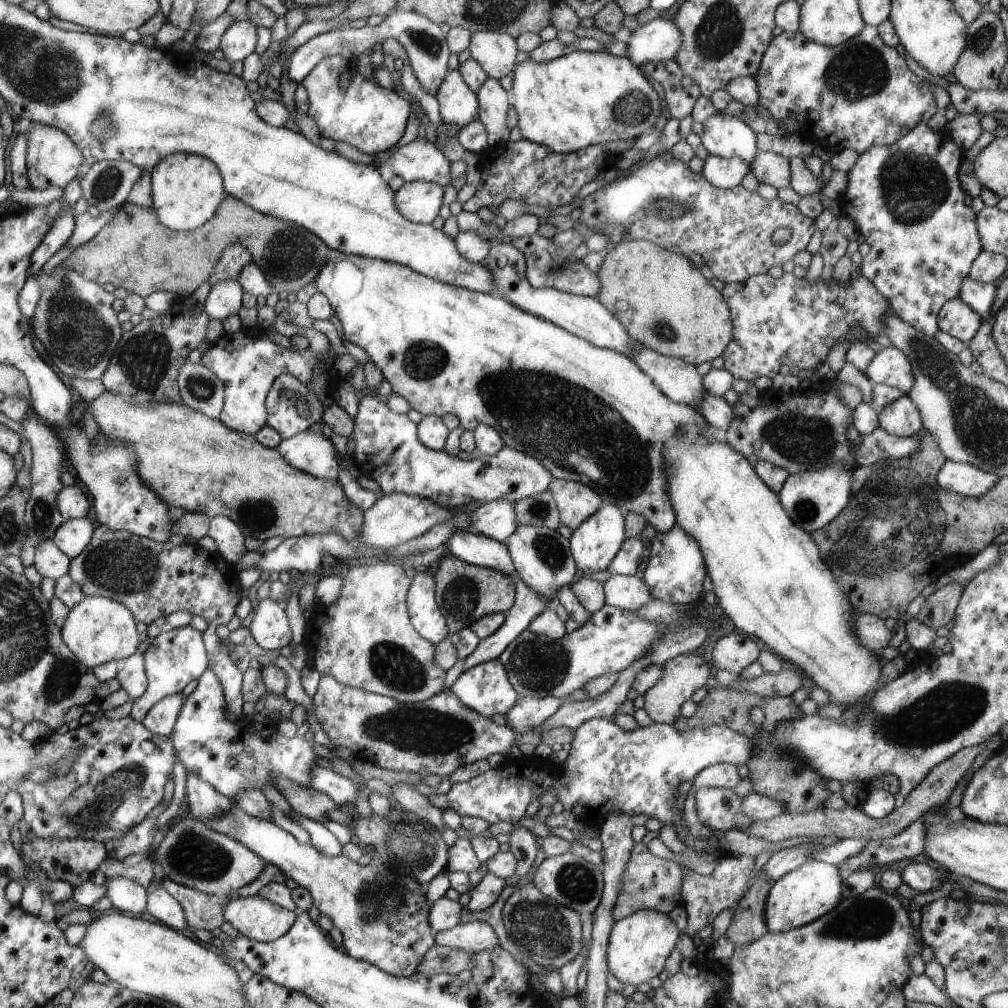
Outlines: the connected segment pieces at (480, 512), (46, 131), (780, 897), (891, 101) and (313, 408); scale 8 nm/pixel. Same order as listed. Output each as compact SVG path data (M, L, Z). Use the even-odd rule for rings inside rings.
M493 500L484 503L473 512L473 523L466 531L506 542L520 526L514 503L509 500Z
M31 121L23 125L23 130L27 136L26 158L30 188L44 189L49 186L58 186L64 189L71 180L76 178L78 168L82 164L82 160L78 160L74 148L72 148L77 144L69 133L38 121Z
M806 861L773 882L767 897L765 920L772 932L788 932L813 923L828 914L838 904L840 896L840 872L836 866L824 862Z
M866 25L860 35L853 36L845 43L831 47L821 45L808 40L799 30L796 32L783 31L779 36L773 37L768 50L761 60L760 70L754 77L759 90L760 105L762 105L777 120L778 126L785 130L785 134L800 135L803 139L813 142L813 145L830 150L833 154L840 152L842 148L853 148L858 154L870 150L878 145L891 145L896 143L902 136L908 135L917 124L927 123L937 110L930 82L922 80L906 66L906 60L896 52L896 47L890 47L881 39L880 33L874 25Z
M288 373L278 376L270 387L266 408L267 425L281 433L283 439L322 422L325 410L311 388Z

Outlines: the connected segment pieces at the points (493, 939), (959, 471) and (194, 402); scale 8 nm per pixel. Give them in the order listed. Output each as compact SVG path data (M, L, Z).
M474 921L458 924L454 928L436 934L437 944L471 953L480 950L494 950L498 945L498 937L486 921Z
M947 460L937 472L937 483L942 488L965 497L984 496L998 481L999 476L994 473L955 461Z
M188 358L180 365L177 385L181 405L211 419L219 418L225 401L225 388L213 370Z

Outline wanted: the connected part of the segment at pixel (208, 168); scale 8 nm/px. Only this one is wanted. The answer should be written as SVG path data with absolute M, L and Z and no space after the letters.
M181 152L169 154L150 172L152 184L152 208L163 225L174 231L191 231L212 219L221 203L230 195L225 191L224 177L213 160L199 154Z

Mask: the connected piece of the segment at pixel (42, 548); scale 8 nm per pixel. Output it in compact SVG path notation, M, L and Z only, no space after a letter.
M50 538L35 547L34 566L42 578L52 578L55 582L69 572L71 558L68 558Z

